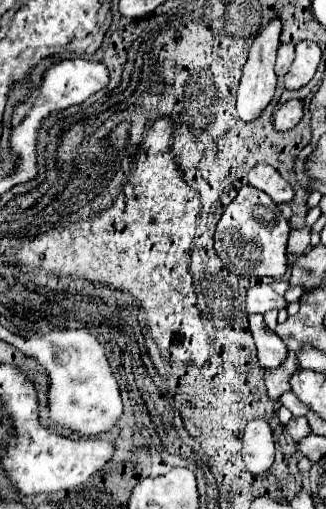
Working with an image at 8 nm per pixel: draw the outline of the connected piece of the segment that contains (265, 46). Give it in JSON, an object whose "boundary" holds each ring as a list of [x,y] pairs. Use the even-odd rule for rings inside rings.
{"boundary":[[[273,19],[253,41],[249,59],[243,67],[239,91],[237,91],[237,115],[241,117],[243,123],[251,123],[253,119],[257,119],[273,99],[275,85],[277,85],[277,75],[275,75],[273,67],[275,67],[275,55],[277,55],[277,47],[279,47],[279,35],[281,35],[281,23],[279,23],[279,19]]]}

